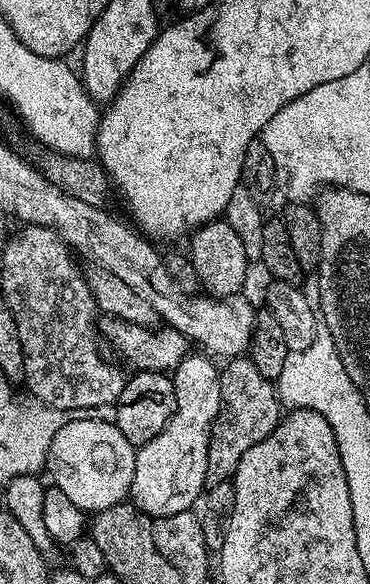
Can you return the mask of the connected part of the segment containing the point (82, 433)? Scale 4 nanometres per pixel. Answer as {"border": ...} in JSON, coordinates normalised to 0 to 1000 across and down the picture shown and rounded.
{"border":[[[254,712],[211,716],[219,717],[184,717],[146,745],[127,774],[124,803],[141,830],[181,848],[186,860],[254,880],[330,861],[351,848],[370,771],[303,721],[265,719]]]}

